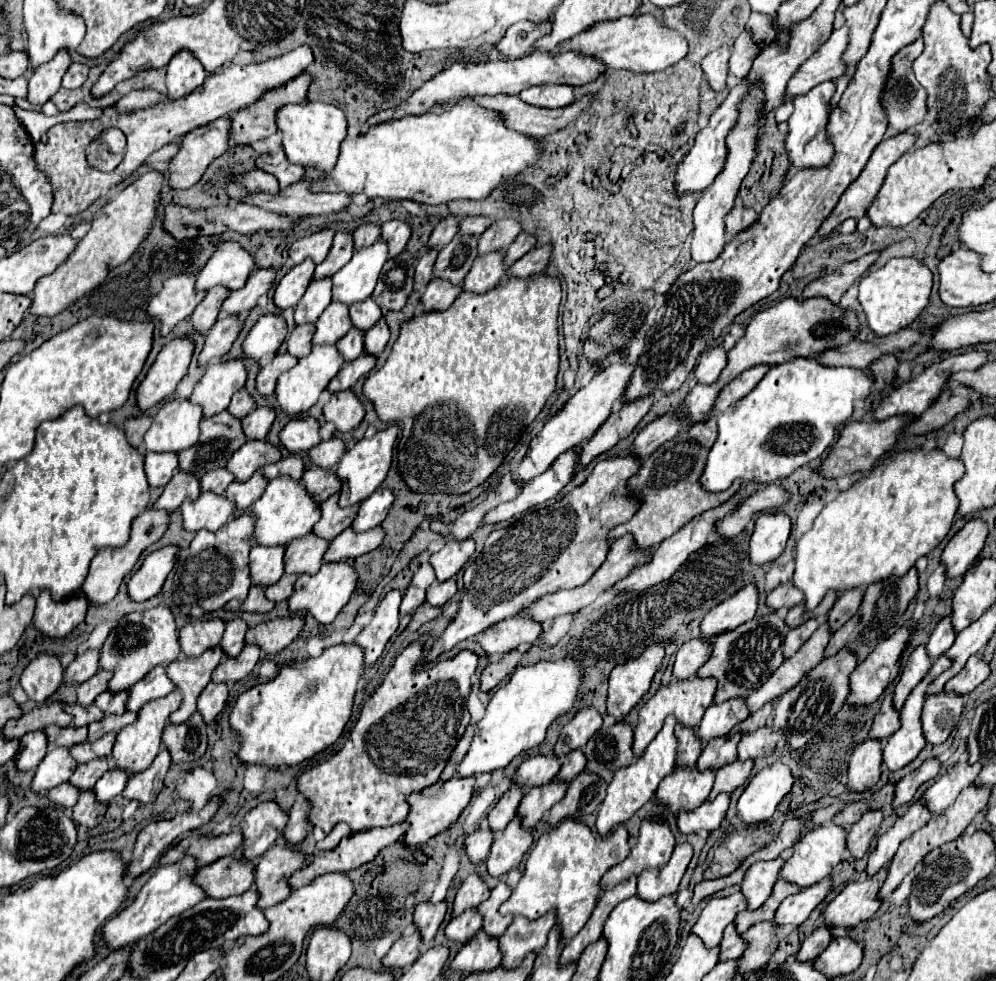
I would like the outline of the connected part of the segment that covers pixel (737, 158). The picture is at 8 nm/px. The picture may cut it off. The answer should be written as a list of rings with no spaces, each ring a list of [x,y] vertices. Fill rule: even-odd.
[[[752,88],[752,92],[740,104],[740,118],[738,118],[736,128],[726,138],[726,144],[728,144],[726,166],[716,176],[716,180],[702,192],[702,198],[698,200],[694,208],[694,236],[692,236],[692,260],[694,262],[712,262],[716,256],[720,256],[726,244],[724,218],[734,208],[740,182],[748,174],[752,158],[756,156],[756,140],[760,134],[760,126],[762,126],[762,90]]]

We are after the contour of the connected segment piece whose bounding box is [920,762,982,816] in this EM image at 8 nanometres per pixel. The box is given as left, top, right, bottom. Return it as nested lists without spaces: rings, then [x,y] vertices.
[[[958,762],[950,770],[946,770],[930,788],[924,790],[922,798],[924,804],[928,804],[928,810],[932,816],[940,816],[944,808],[950,808],[956,800],[956,796],[972,786],[976,782],[976,776],[980,772],[980,764],[968,764],[968,762]]]

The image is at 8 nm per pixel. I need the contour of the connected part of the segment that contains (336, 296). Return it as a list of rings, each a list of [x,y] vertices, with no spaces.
[[[384,240],[354,252],[352,260],[332,276],[332,300],[352,306],[372,296],[386,260],[388,246]]]

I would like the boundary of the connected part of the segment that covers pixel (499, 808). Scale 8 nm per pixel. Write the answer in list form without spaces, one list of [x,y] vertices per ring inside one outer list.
[[[510,788],[498,802],[496,802],[496,806],[490,810],[490,814],[488,814],[488,828],[492,830],[492,832],[500,832],[500,830],[504,830],[506,826],[508,826],[508,822],[516,816],[516,808],[518,808],[518,804],[520,804],[520,800],[522,800],[522,796],[524,796],[524,792],[520,792],[520,788]]]

